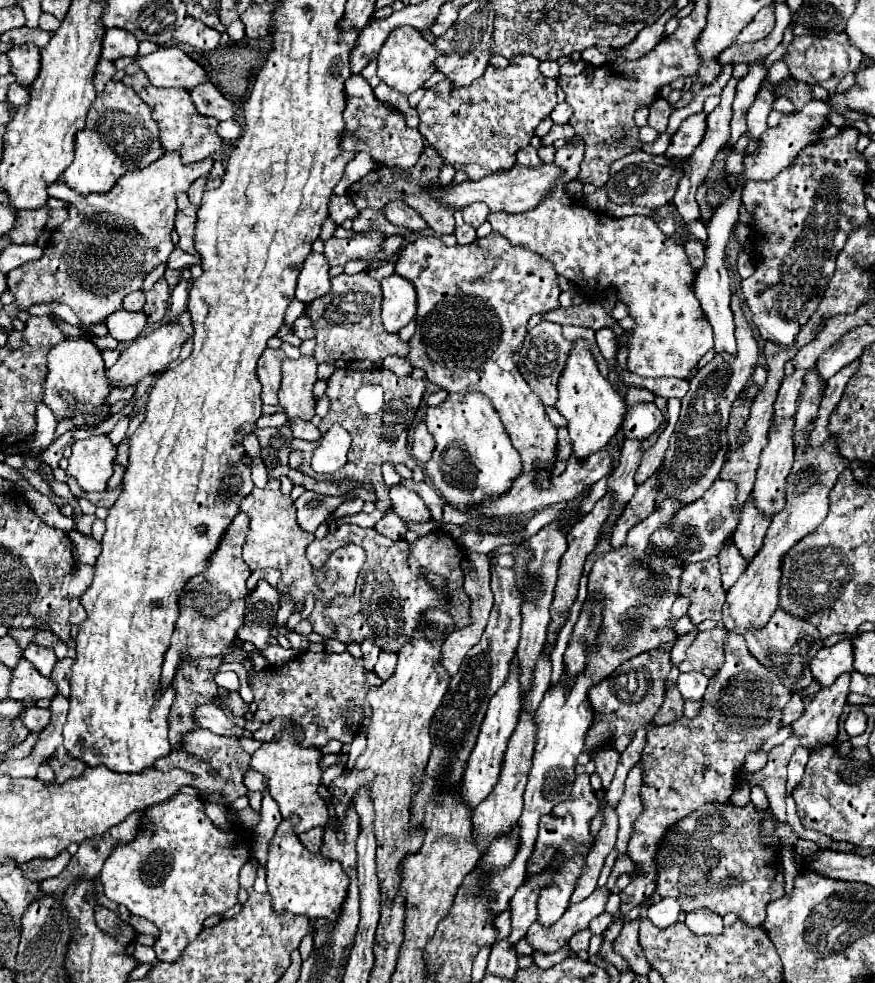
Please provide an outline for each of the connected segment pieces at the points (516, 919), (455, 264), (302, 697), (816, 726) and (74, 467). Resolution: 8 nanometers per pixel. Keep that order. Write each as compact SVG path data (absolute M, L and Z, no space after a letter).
M550 866L546 872L540 872L540 876L532 876L512 896L512 900L510 900L510 910L512 910L510 940L512 940L512 944L516 944L520 938L524 938L530 924L536 920L536 916L538 916L536 904L538 904L540 892L552 884L554 872L558 872L558 870L554 870L554 866Z
M496 232L486 238L476 238L472 244L454 248L448 248L440 236L422 236L402 248L398 262L394 264L394 272L410 280L418 296L418 312L414 316L416 334L408 342L410 352L406 354L406 360L412 364L412 368L424 370L426 378L446 392L486 394L502 418L514 448L522 456L524 470L530 472L534 468L542 468L544 472L540 474L540 484L548 482L544 476L548 476L548 464L554 460L556 452L556 426L550 422L542 400L522 378L516 358L526 338L526 322L530 316L560 308L560 286L556 282L552 262L524 246L512 246L508 238Z
M306 651L298 654L292 664L280 668L266 666L258 672L250 658L244 658L242 666L246 668L254 702L258 704L252 724L266 724L276 716L288 716L294 720L294 732L298 732L300 746L312 748L326 746L332 738L352 742L368 710L368 690L382 682L374 672L364 668L364 658L354 658L348 651L340 654Z
M850 672L838 676L832 686L824 686L800 720L792 722L796 734L802 736L802 746L812 748L814 744L832 744L838 732L838 718L846 706L850 694Z
M96 434L86 440L76 440L72 444L72 454L68 458L68 474L78 480L86 492L104 492L106 482L112 476L116 446L108 434Z

